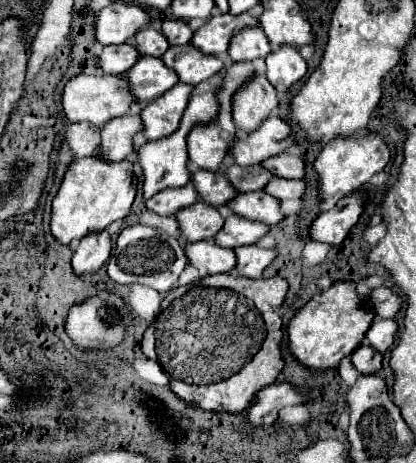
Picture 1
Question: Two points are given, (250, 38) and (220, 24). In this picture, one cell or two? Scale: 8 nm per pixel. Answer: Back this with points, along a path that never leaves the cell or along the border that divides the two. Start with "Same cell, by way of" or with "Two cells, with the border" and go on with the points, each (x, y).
Two cells, with the border (228, 53), (229, 45), (231, 39), (234, 37), (234, 34), (239, 33), (239, 31), (242, 31), (243, 29), (255, 27), (259, 28), (260, 26)

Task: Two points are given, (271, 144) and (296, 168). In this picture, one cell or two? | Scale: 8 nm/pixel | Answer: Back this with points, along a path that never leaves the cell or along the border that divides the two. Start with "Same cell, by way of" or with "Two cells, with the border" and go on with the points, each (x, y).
Two cells, with the border (262, 164), (263, 161), (266, 161), (271, 157), (280, 155), (281, 153), (288, 152), (291, 150)

